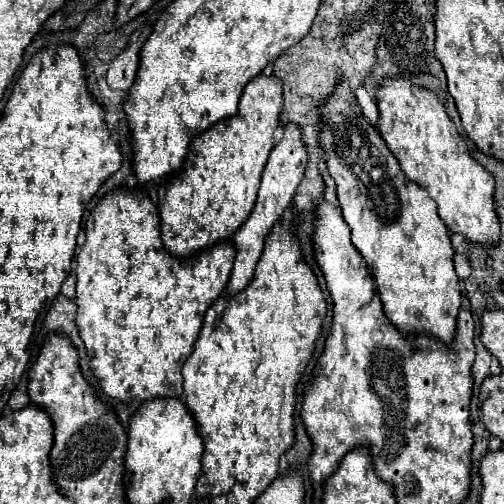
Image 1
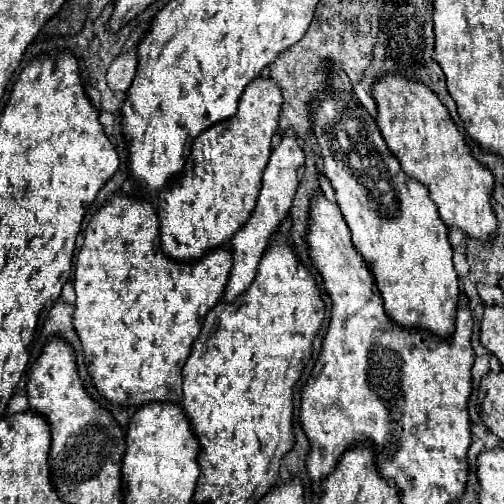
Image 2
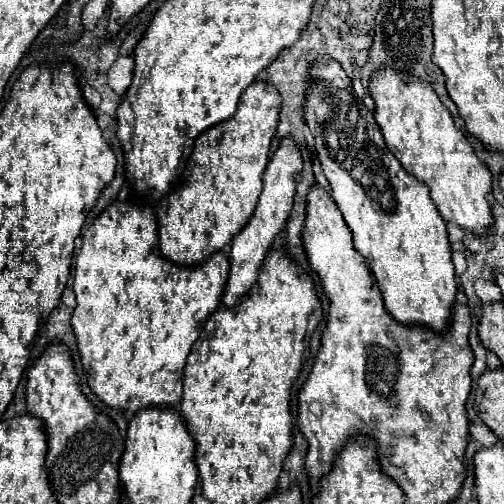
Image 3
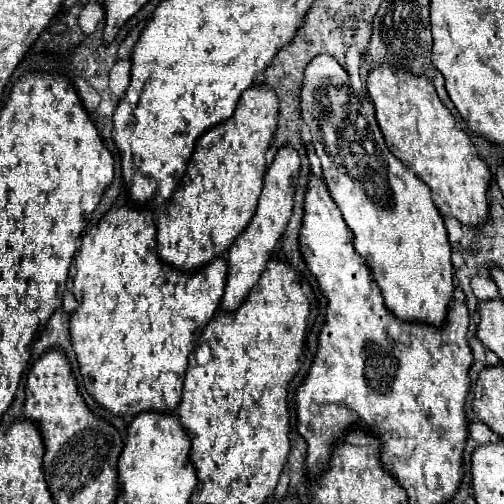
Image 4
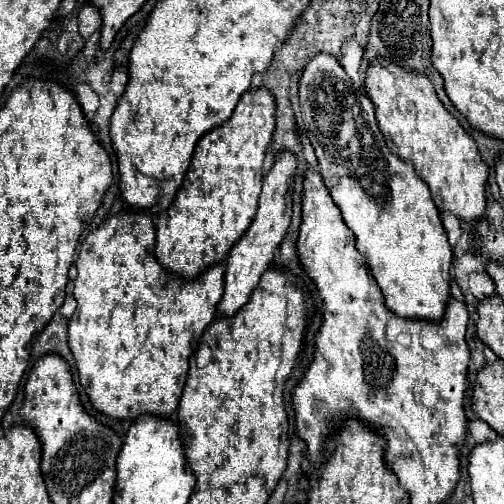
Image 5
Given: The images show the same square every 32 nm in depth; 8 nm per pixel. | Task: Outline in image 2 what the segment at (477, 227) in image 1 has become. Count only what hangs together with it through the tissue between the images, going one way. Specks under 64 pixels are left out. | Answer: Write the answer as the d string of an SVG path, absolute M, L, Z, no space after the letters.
M386 72L372 84L372 98L378 108L376 124L390 152L410 178L430 190L430 198L436 202L442 220L472 238L496 236L498 222L490 204L494 178L472 156L468 142L438 96L426 84Z

